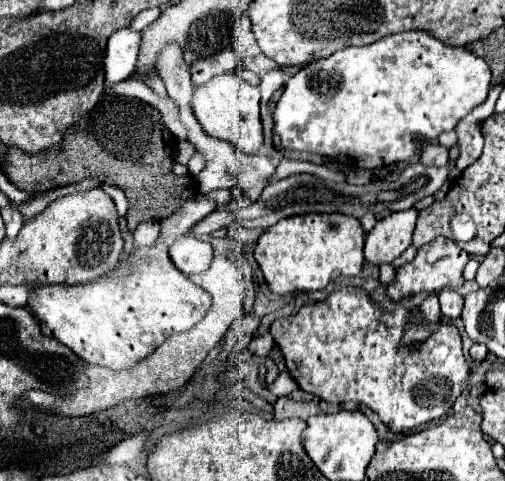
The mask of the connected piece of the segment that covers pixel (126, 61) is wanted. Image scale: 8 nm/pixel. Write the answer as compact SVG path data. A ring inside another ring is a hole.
M128 27L116 31L108 39L106 55L104 55L106 83L126 81L134 73L138 61L138 49L140 49L140 33Z

